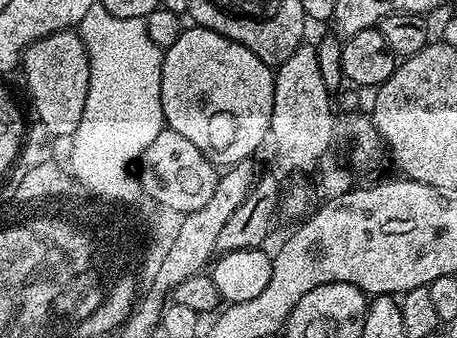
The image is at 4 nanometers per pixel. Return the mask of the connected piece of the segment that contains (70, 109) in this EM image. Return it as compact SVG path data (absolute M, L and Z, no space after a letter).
M75 30L59 31L50 37L42 37L32 43L24 51L22 72L28 82L28 95L32 98L32 107L36 110L35 118L46 125L53 137L71 137L78 129L78 121L82 121L82 109L86 109L86 97L90 89L90 61L88 50Z

